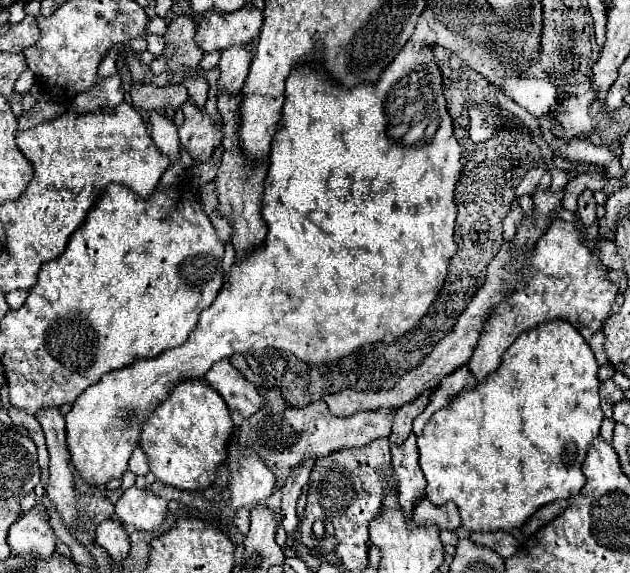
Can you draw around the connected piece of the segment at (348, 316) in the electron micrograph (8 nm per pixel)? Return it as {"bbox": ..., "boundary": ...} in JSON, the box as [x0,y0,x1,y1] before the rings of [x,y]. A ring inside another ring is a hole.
{"bbox":[65,42,463,486],"boundary":[[[411,42],[397,54],[397,60],[385,68],[385,76],[377,80],[377,84],[361,84],[357,88],[341,88],[339,84],[331,82],[329,72],[323,68],[319,60],[297,64],[295,70],[287,78],[287,92],[285,92],[285,106],[283,106],[283,116],[279,122],[279,130],[273,136],[271,142],[271,154],[269,154],[269,172],[265,178],[265,192],[263,192],[263,206],[261,206],[261,216],[267,222],[267,236],[261,246],[249,248],[247,256],[239,258],[233,262],[229,270],[229,282],[223,284],[219,290],[215,302],[201,312],[199,322],[187,342],[183,346],[177,346],[173,350],[165,350],[157,358],[147,358],[147,360],[135,360],[131,366],[125,366],[123,370],[113,370],[105,374],[95,386],[89,386],[73,404],[69,414],[65,414],[65,428],[67,428],[67,446],[71,454],[73,466],[79,470],[81,478],[87,480],[87,484],[93,486],[105,486],[107,482],[121,478],[123,472],[127,470],[127,460],[133,454],[139,434],[141,434],[141,424],[145,416],[153,412],[153,408],[163,402],[173,386],[185,378],[203,378],[207,370],[223,360],[231,358],[233,354],[261,354],[267,348],[277,348],[295,354],[299,360],[309,362],[309,364],[327,364],[327,362],[337,362],[339,358],[351,354],[357,348],[363,348],[367,344],[381,342],[389,336],[403,336],[419,324],[419,320],[425,316],[425,310],[429,310],[431,302],[443,288],[445,276],[447,276],[447,264],[451,256],[455,254],[457,246],[453,242],[453,226],[455,226],[455,200],[453,200],[453,190],[455,184],[463,172],[461,164],[461,146],[453,138],[453,120],[447,112],[447,102],[443,96],[443,86],[441,86],[441,70],[437,66],[437,60],[433,56],[433,48],[423,44],[415,48]],[[429,124],[437,124],[437,130],[431,138],[425,138],[425,130]]]}

